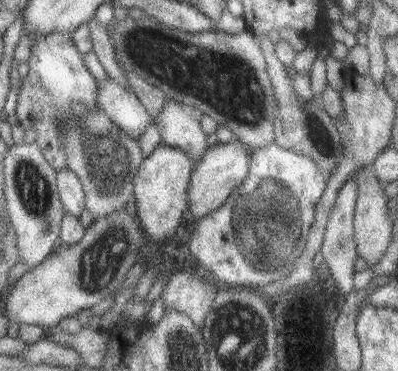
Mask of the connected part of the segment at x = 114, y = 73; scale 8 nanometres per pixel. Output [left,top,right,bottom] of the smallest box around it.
[87,18,130,90]

